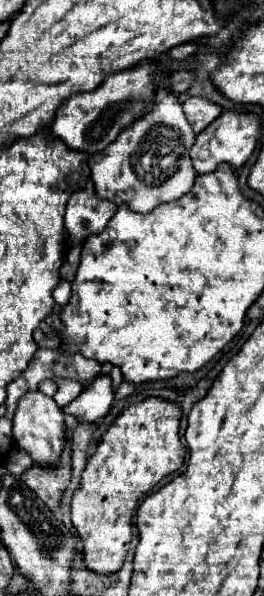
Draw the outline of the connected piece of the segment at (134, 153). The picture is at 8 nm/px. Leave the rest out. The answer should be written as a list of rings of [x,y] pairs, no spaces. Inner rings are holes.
[[[166,94],[148,114],[124,128],[110,146],[94,154],[92,162],[88,162],[98,198],[106,198],[116,204],[124,202],[136,212],[146,212],[160,202],[184,196],[196,178],[190,158],[194,142],[196,134],[184,116],[182,102],[178,102],[174,94]]]

